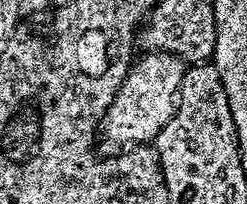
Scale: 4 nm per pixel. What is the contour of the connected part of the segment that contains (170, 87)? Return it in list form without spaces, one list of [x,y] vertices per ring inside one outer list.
[[[148,51],[128,70],[128,77],[116,93],[106,114],[107,124],[112,124],[112,133],[124,143],[152,143],[176,113],[180,88],[186,68],[185,62],[173,53]]]

